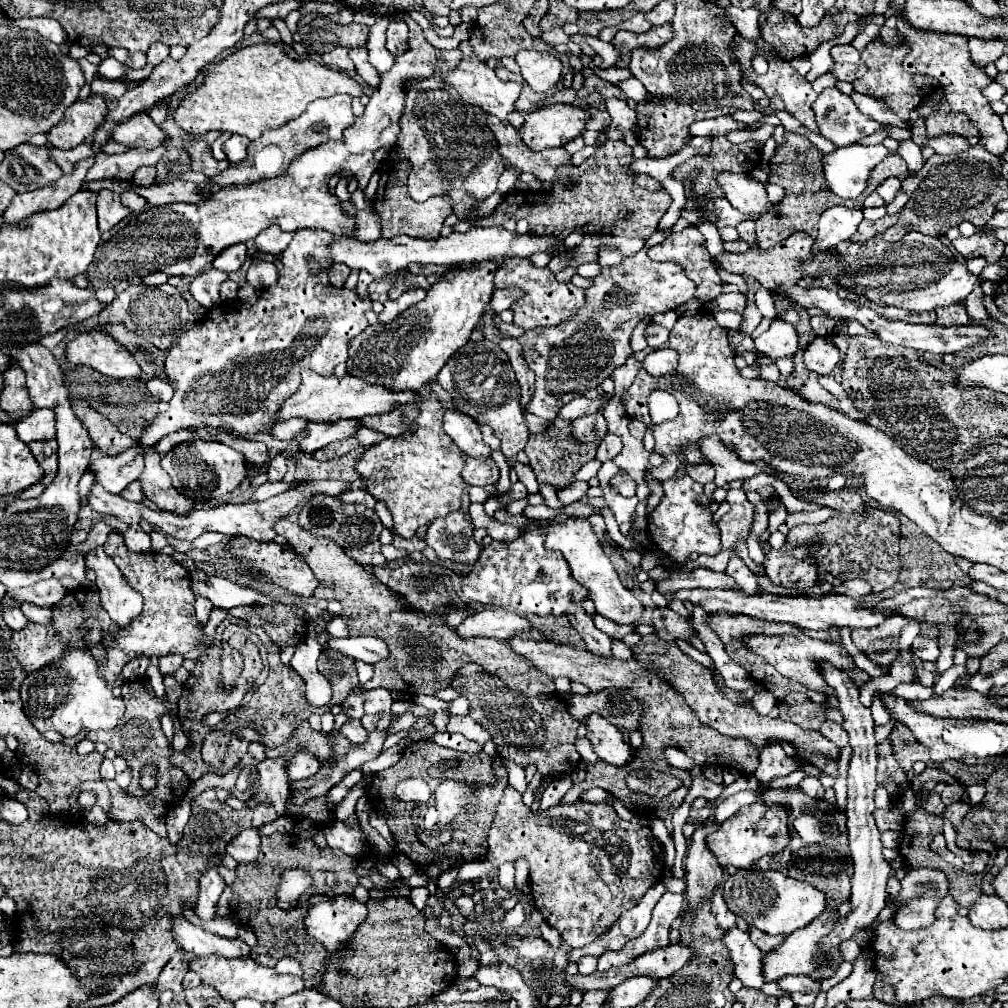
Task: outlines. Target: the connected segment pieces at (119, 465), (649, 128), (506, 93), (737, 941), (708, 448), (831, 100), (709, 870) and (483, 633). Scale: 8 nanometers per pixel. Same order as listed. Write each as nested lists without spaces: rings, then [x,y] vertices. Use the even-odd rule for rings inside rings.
[[[124,452],[118,456],[100,456],[90,462],[88,472],[94,476],[94,482],[100,484],[110,494],[120,494],[132,480],[142,472],[144,460],[138,452]]]
[[[652,98],[648,104],[638,104],[636,112],[638,112],[638,126],[636,126],[638,140],[648,150],[650,158],[664,158],[678,152],[686,144],[686,138],[690,138],[688,126],[692,122],[718,116],[718,112],[694,112],[694,108],[678,104],[672,98]]]
[[[460,42],[460,50],[464,54],[462,56],[462,64],[454,72],[442,76],[442,80],[452,84],[460,92],[462,100],[466,100],[468,104],[480,106],[484,112],[488,112],[492,116],[498,116],[500,120],[508,120],[508,114],[516,110],[516,100],[518,100],[520,90],[522,90],[520,84],[516,84],[516,82],[502,82],[492,68],[488,68],[484,62],[474,58],[472,48],[470,48],[468,42]]]
[[[740,928],[724,930],[722,942],[730,952],[730,960],[736,966],[736,976],[742,980],[744,986],[760,990],[764,984],[762,976],[762,952],[758,946],[752,944],[748,932]]]
[[[716,436],[702,440],[702,450],[706,452],[706,456],[710,456],[710,460],[714,460],[712,464],[716,470],[714,482],[718,488],[724,488],[732,482],[742,482],[762,472],[762,468],[756,462],[738,460],[738,456],[734,456],[734,452],[730,452],[728,448],[724,448]]]
[[[826,88],[812,104],[820,134],[836,146],[854,144],[856,140],[874,134],[882,128],[876,120],[864,116],[854,106],[852,98],[838,88]]]
[[[716,822],[700,826],[698,830],[694,830],[688,842],[688,852],[684,858],[684,882],[690,906],[696,906],[702,898],[712,896],[724,878],[724,870],[706,844],[706,836],[710,832],[716,832],[716,828],[720,828],[720,824]]]
[[[486,610],[486,612],[470,614],[468,618],[464,618],[464,622],[456,628],[456,634],[464,640],[476,638],[476,636],[506,640],[506,638],[512,638],[514,632],[522,628],[532,628],[532,624],[512,612]]]

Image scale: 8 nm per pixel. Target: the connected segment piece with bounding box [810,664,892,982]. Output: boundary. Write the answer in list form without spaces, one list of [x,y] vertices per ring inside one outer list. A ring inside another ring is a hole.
[[[822,664],[822,676],[828,682],[828,686],[836,690],[838,710],[844,714],[842,728],[846,728],[846,732],[850,736],[850,746],[854,750],[852,760],[850,760],[850,770],[848,770],[848,806],[846,806],[846,816],[848,816],[846,826],[848,826],[850,856],[854,862],[854,874],[852,874],[852,894],[850,894],[852,910],[848,912],[848,916],[840,918],[838,926],[826,938],[822,938],[820,948],[832,956],[832,964],[822,966],[814,974],[810,974],[818,982],[822,982],[824,978],[830,978],[838,970],[838,964],[836,964],[840,960],[838,944],[842,940],[852,938],[854,930],[866,928],[878,916],[878,912],[886,906],[886,882],[888,882],[890,872],[892,872],[892,866],[888,864],[888,860],[882,854],[880,832],[878,832],[874,816],[872,816],[872,812],[874,812],[874,790],[878,786],[876,784],[876,762],[878,760],[876,760],[874,720],[872,720],[870,708],[862,706],[862,702],[858,700],[858,688],[852,684],[852,680],[848,676],[844,676],[844,672],[840,672],[838,668],[834,668],[830,664]]]

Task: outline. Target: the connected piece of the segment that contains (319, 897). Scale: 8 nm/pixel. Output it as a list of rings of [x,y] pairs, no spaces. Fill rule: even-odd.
[[[314,894],[304,924],[308,934],[322,942],[328,952],[336,952],[352,936],[354,928],[366,920],[366,912],[366,904],[354,896],[330,898],[326,894]]]

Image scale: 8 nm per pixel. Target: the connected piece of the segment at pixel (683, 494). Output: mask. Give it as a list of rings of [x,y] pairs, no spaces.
[[[684,476],[682,480],[666,480],[664,482],[664,498],[658,504],[658,508],[652,512],[648,520],[648,538],[654,548],[666,554],[668,560],[684,566],[690,560],[690,554],[718,554],[720,548],[720,536],[718,526],[712,522],[710,510],[698,502],[702,496],[704,486],[690,476]]]

